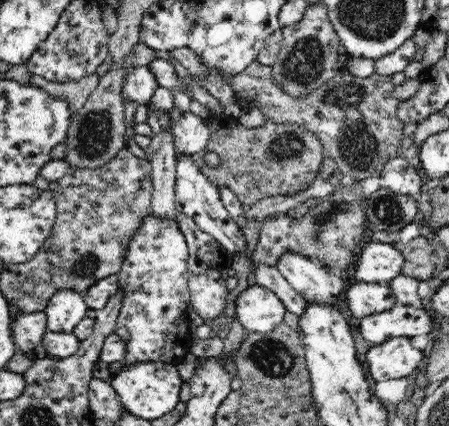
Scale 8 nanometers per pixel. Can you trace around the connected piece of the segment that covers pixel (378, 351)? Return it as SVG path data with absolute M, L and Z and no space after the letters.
M409 337L392 338L367 351L369 374L376 382L408 377L415 368L419 368L426 354L414 347Z

